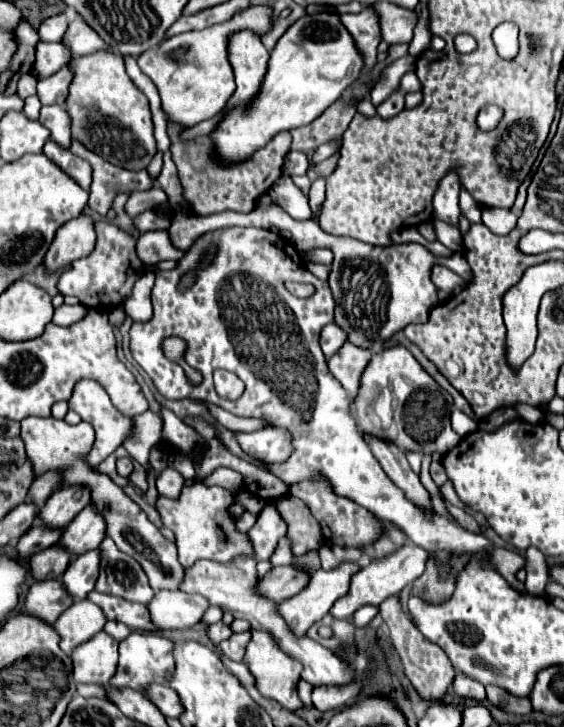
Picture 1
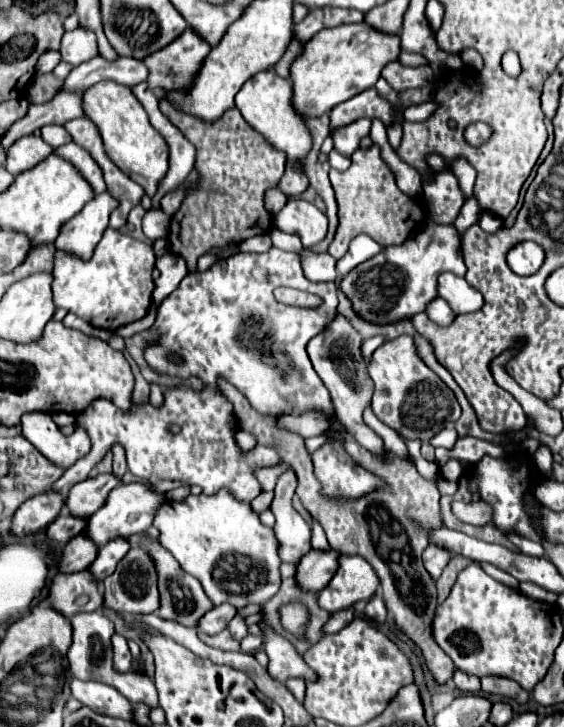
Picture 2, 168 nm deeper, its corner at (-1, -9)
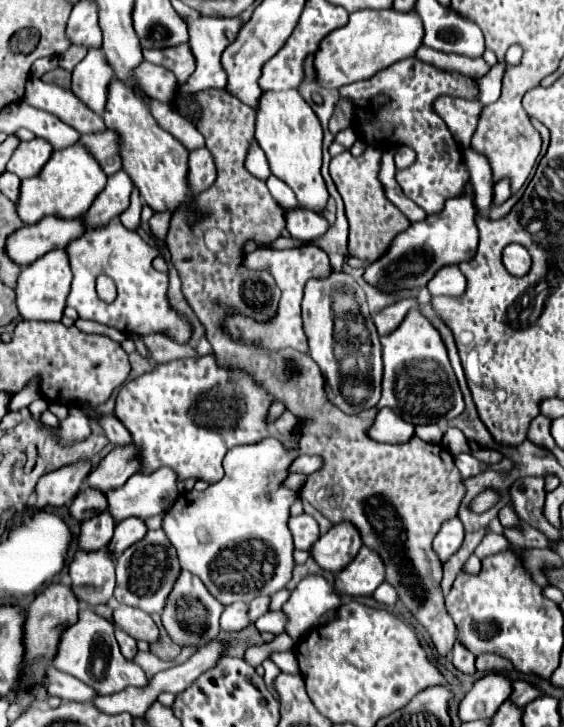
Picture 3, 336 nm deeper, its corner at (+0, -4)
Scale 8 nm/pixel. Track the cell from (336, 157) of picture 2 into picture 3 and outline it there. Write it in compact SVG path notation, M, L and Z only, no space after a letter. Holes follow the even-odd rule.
M349 127L345 130L342 130L335 136L335 141L343 145L347 150L353 146L357 139L358 134L354 127Z

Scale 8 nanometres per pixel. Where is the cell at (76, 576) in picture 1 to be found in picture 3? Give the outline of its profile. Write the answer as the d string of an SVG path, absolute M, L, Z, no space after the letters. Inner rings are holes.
M127 518L127 520L121 520L115 528L115 534L113 534L113 540L109 542L109 552L113 556L119 556L123 550L127 550L131 544L139 542L143 536L145 536L147 528L145 528L145 522L143 520L137 520L137 518Z

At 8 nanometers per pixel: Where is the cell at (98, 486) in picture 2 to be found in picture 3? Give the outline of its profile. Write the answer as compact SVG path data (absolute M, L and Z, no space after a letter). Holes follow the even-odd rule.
M133 446L113 448L87 476L87 484L107 494L113 488L121 488L127 482L127 478L137 470L139 462Z

